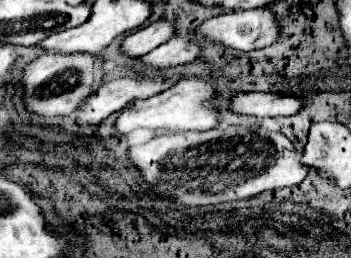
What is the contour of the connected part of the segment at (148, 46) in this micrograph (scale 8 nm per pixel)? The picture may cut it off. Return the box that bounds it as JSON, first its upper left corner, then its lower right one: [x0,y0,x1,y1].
[122,20,176,56]

